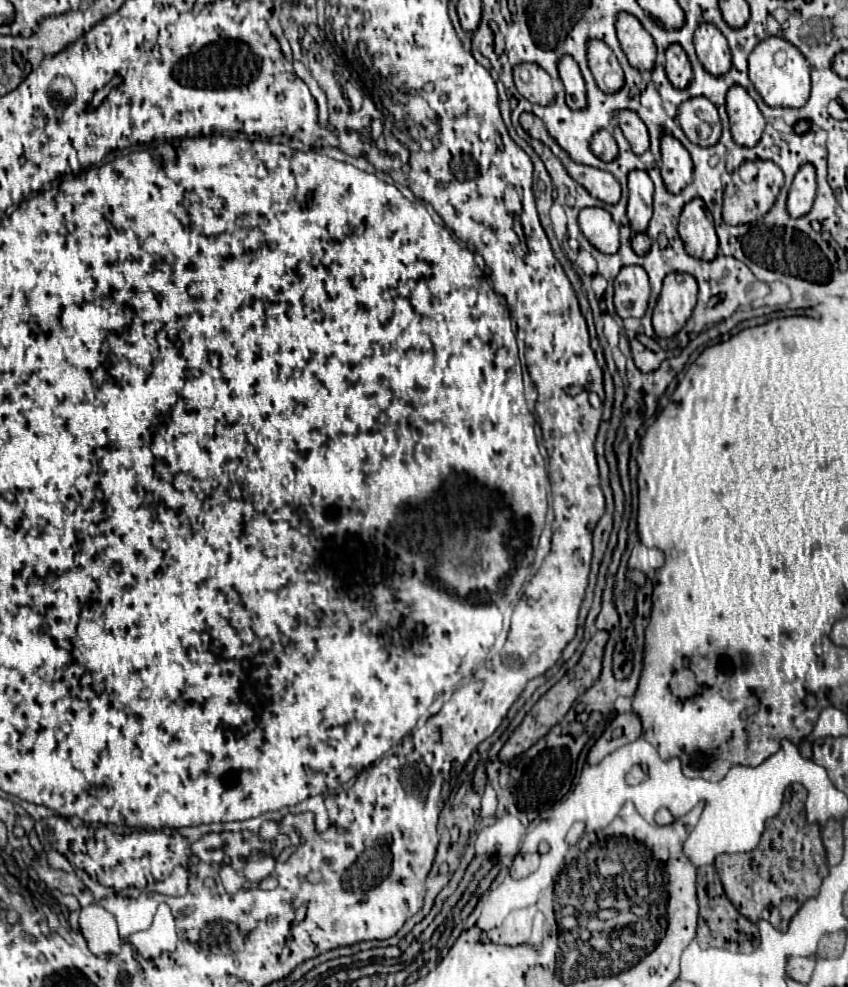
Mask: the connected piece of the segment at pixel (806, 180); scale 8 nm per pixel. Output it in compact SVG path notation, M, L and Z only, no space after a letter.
M811 164L803 166L789 190L789 198L787 198L787 212L791 218L801 218L805 214L809 214L813 202L815 202L815 170L811 168Z

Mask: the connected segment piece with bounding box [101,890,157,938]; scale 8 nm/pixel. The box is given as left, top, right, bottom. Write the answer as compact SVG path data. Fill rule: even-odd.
M127 890L125 894L111 894L101 900L103 908L115 916L123 938L131 936L133 932L147 930L151 926L153 914L157 910L157 906L153 906L153 904L145 906L145 892L135 896L133 892ZM125 894L129 894L129 896L125 896Z

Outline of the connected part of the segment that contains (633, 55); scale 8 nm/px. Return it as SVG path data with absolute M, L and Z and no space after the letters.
M619 14L617 20L617 36L623 52L629 58L629 64L639 72L651 72L655 66L657 50L651 40L651 34L635 20L631 14Z

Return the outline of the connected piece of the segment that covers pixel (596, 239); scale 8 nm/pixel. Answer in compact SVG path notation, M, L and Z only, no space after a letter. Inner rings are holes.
M583 208L579 212L579 228L583 236L603 254L615 254L619 250L619 228L611 220L611 214L603 208Z

